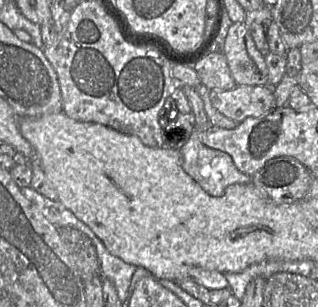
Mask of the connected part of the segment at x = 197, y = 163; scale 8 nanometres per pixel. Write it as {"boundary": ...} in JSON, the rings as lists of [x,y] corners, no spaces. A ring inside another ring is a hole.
{"boundary":[[[198,128],[192,132],[188,141],[179,150],[182,155],[183,170],[211,196],[222,196],[225,189],[230,185],[251,183],[251,176],[241,172],[229,154],[207,147],[200,141]]]}

